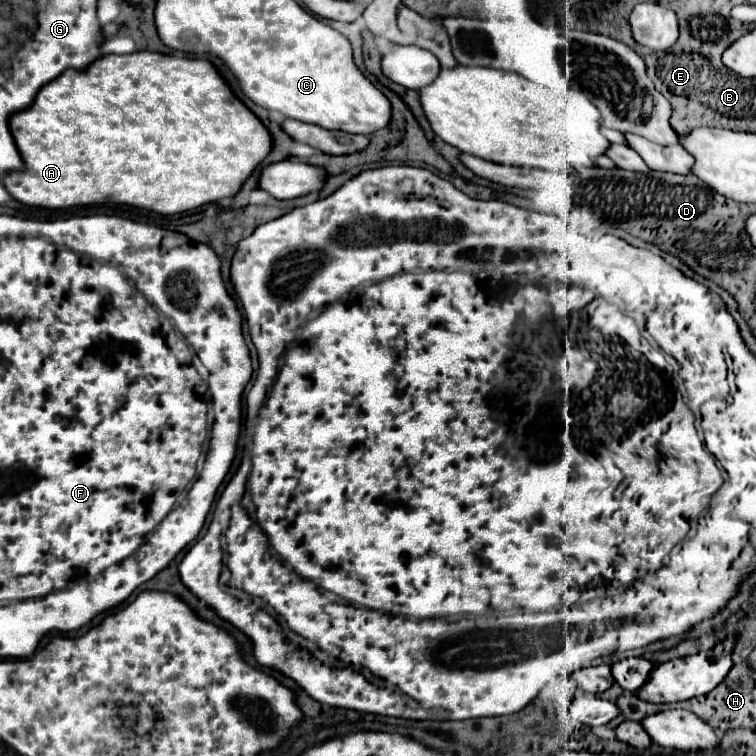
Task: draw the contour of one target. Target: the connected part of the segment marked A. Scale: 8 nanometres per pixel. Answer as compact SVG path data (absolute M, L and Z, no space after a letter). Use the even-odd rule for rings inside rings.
M136 51L128 55L102 55L84 71L68 69L64 71L56 81L50 81L46 87L40 89L34 103L10 117L10 131L16 141L16 147L22 155L24 167L20 171L12 171L2 177L2 183L6 191L24 205L30 207L44 207L44 209L66 209L76 205L94 205L94 203L124 203L138 209L148 209L160 215L174 215L184 213L188 209L196 209L204 203L214 203L224 197L234 197L242 181L250 177L254 167L270 153L272 149L272 137L268 129L260 123L260 119L240 101L234 97L226 81L220 77L216 67L206 59L186 59L186 57L174 57L174 55L162 55L152 51Z

